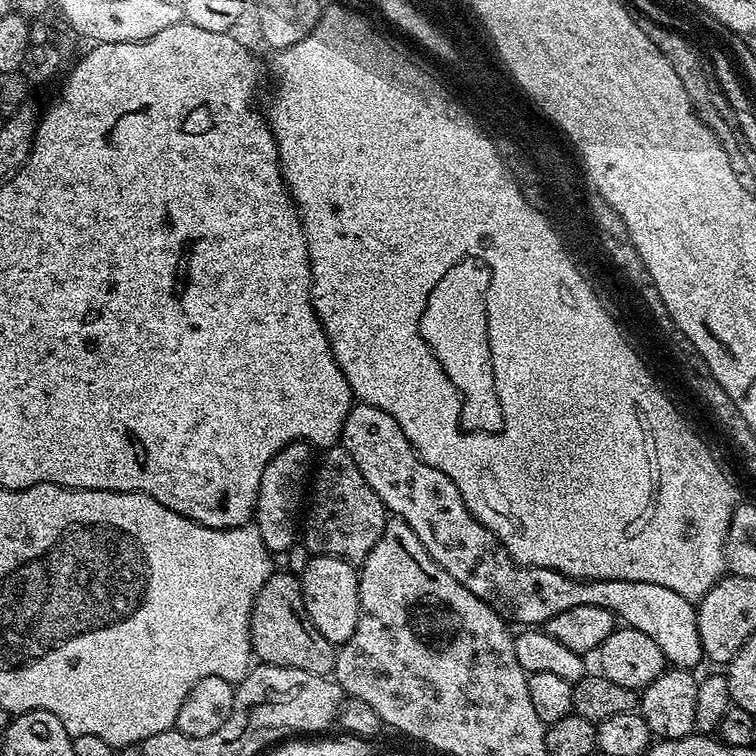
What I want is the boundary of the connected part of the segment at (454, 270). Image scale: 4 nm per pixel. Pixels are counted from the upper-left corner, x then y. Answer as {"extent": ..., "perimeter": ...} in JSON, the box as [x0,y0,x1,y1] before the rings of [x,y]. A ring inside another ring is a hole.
{"extent":[420,258,504,432],"perimeter":[[[471,258],[459,260],[446,270],[446,274],[442,274],[438,286],[430,290],[426,310],[422,310],[420,319],[420,333],[426,346],[430,346],[434,358],[438,358],[440,369],[460,391],[460,427],[466,432],[499,432],[504,426],[502,406],[494,390],[484,301],[491,277],[490,269],[481,261]]]}

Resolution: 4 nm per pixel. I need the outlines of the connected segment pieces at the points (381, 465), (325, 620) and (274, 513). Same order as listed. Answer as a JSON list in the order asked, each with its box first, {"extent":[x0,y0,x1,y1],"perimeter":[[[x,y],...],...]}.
[{"extent":[342,403,704,670],"perimeter":[[[353,403],[344,423],[342,447],[346,454],[350,454],[350,458],[354,458],[354,466],[362,470],[362,478],[366,478],[370,490],[378,494],[385,509],[393,517],[406,522],[406,526],[410,526],[414,534],[418,534],[418,542],[426,546],[430,558],[434,558],[434,562],[438,562],[438,566],[442,566],[442,570],[446,570],[450,578],[462,582],[462,586],[466,586],[470,594],[482,598],[482,602],[491,606],[505,621],[517,620],[520,626],[542,626],[554,614],[570,610],[573,606],[602,606],[604,610],[615,613],[627,627],[649,635],[662,650],[665,661],[671,667],[692,670],[695,669],[694,666],[703,663],[704,651],[698,638],[697,607],[693,601],[683,598],[666,586],[652,582],[626,579],[576,580],[573,576],[549,568],[525,568],[517,564],[502,546],[500,539],[486,525],[473,518],[468,507],[464,505],[458,486],[454,486],[454,482],[450,482],[450,478],[446,478],[442,470],[430,466],[412,449],[406,434],[402,434],[398,422],[394,422],[394,418],[386,414],[386,410],[378,410],[378,406],[369,404]]]},{"extent":[299,556,360,646],"perimeter":[[[312,556],[309,561],[304,576],[299,577],[306,614],[322,638],[337,646],[345,644],[358,626],[360,577],[357,569],[349,561],[333,556]]]},{"extent":[253,441,314,554],"perimeter":[[[303,441],[290,443],[266,464],[266,469],[262,472],[253,519],[262,536],[265,548],[273,554],[286,551],[293,544],[295,538],[297,541],[306,489],[314,468],[312,452],[311,445],[305,444]]]}]

